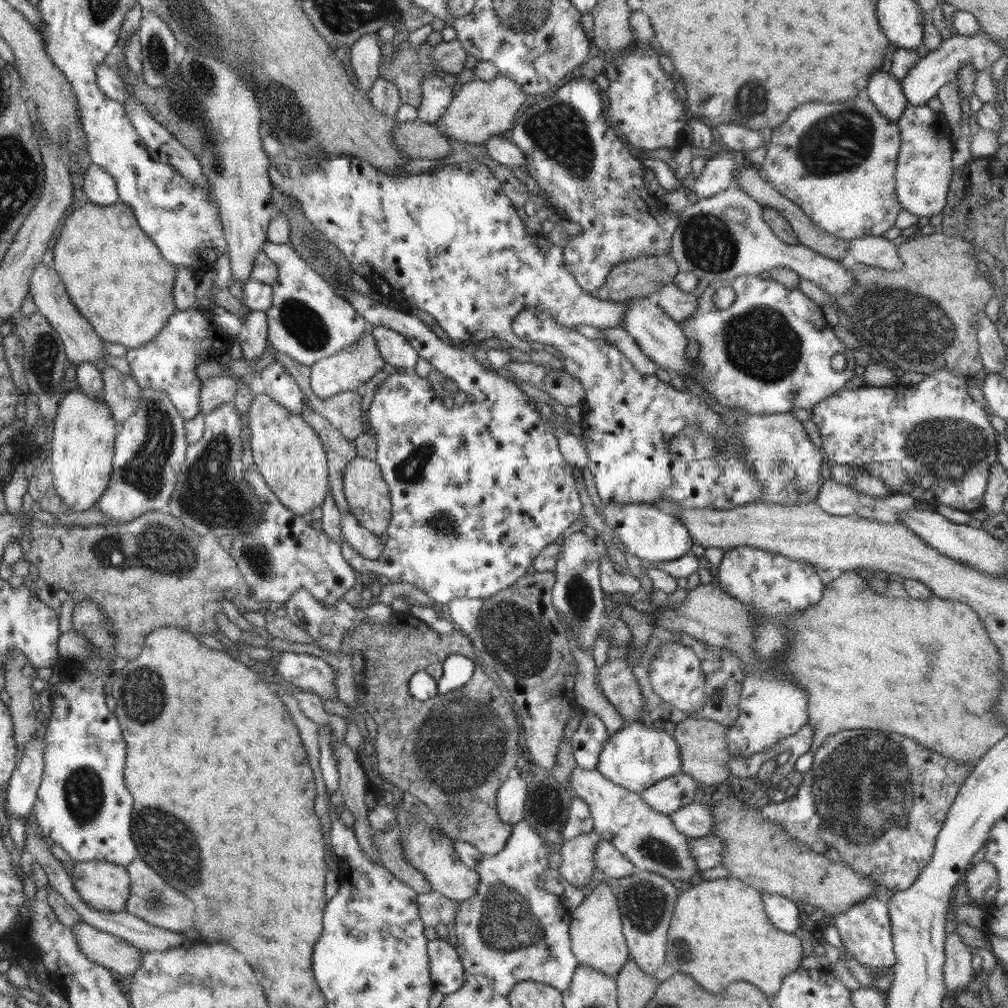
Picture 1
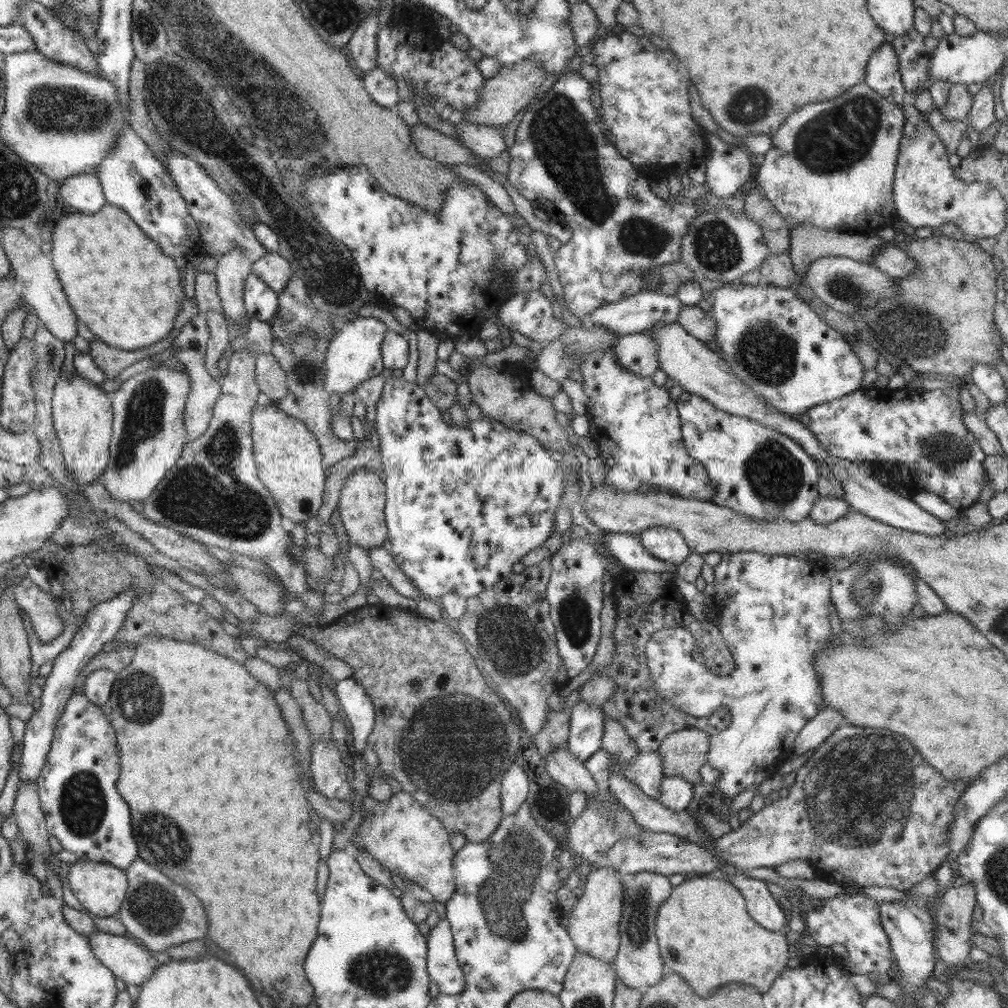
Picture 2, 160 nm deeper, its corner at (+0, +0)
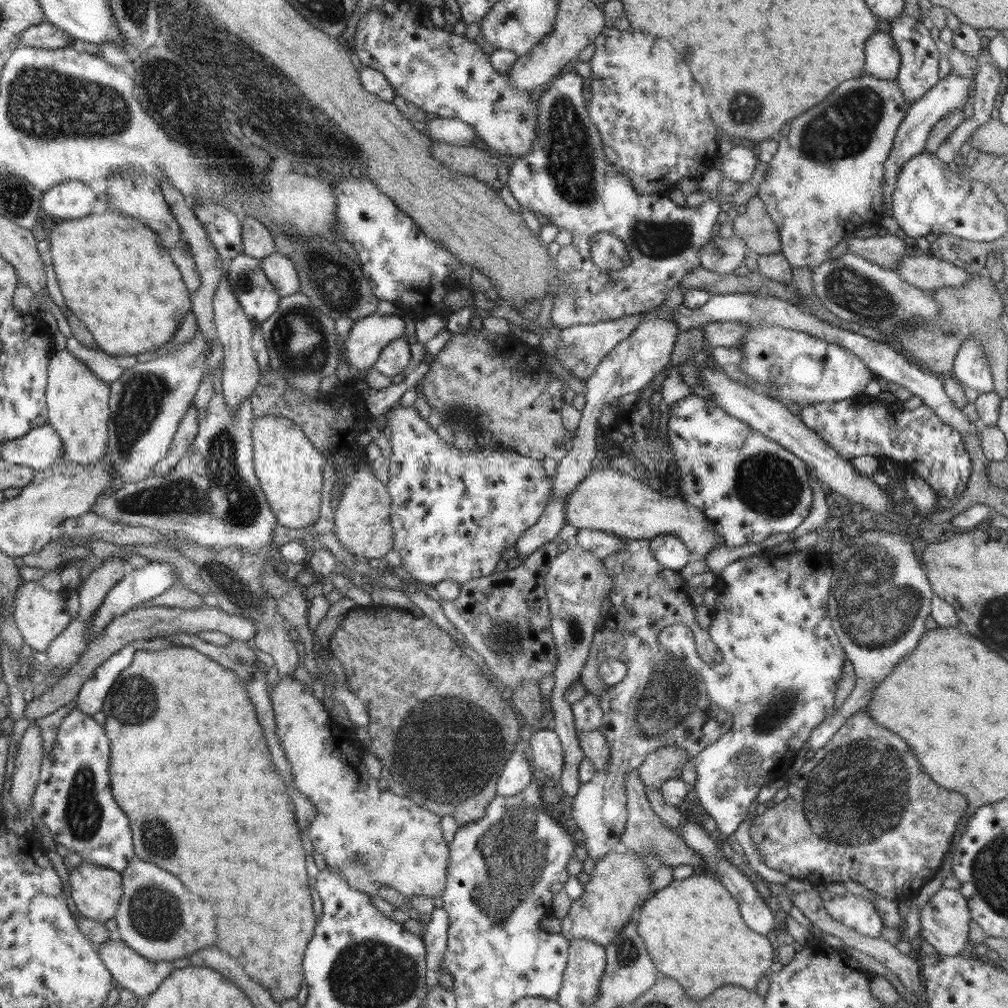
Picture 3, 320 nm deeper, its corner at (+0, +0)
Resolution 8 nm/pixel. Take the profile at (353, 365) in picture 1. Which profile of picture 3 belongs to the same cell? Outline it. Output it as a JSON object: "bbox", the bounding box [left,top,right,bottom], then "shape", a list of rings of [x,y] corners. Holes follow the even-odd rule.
{"bbox":[344,313,405,372],"shape":[[[372,313],[354,321],[348,338],[344,340],[344,352],[348,364],[358,372],[371,368],[388,343],[405,334],[404,317]]]}

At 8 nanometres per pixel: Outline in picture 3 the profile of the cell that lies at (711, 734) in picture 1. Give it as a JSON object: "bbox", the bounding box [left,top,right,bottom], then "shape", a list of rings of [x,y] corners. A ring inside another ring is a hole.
{"bbox":[638,746,694,789],"shape":[[[666,746],[648,754],[646,760],[638,767],[640,781],[645,787],[660,789],[669,779],[680,779],[684,764],[693,764],[694,757],[688,755],[684,748]]]}

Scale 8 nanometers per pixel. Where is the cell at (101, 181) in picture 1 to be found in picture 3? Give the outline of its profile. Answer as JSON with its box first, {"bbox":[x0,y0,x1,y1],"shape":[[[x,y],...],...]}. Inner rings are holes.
{"bbox":[40,180,97,221],"shape":[[[65,180],[43,193],[40,206],[50,216],[66,221],[88,216],[96,201],[97,194],[89,185],[79,180]]]}

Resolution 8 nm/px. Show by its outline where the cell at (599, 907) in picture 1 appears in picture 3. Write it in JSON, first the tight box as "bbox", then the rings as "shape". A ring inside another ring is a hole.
{"bbox":[561,850,652,947],"shape":[[[630,850],[607,852],[595,863],[590,880],[584,886],[584,892],[582,892],[580,898],[572,902],[568,913],[561,919],[561,933],[568,940],[587,938],[605,947],[614,940],[614,937],[627,925],[627,922],[637,915],[641,906],[650,897],[650,876],[652,872],[649,872],[645,858]]]}

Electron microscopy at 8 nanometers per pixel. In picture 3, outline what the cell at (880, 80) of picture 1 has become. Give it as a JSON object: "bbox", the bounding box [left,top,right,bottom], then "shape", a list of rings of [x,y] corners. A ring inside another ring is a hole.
{"bbox":[866,30,901,81],"shape":[[[877,30],[866,42],[868,75],[887,81],[896,81],[901,65],[900,54],[888,32]]]}

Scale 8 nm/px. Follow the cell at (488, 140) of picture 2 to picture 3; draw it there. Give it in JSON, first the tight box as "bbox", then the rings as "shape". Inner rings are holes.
{"bbox":[423,117,477,146],"shape":[[[430,117],[423,132],[431,140],[456,146],[472,145],[477,134],[469,124],[456,118]]]}

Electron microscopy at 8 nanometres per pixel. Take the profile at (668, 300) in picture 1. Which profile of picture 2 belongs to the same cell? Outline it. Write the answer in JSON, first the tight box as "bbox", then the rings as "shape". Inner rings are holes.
{"bbox":[679,305,716,344],"shape":[[[698,305],[680,306],[679,324],[697,340],[706,344],[716,337],[716,321],[714,315],[705,312]]]}

